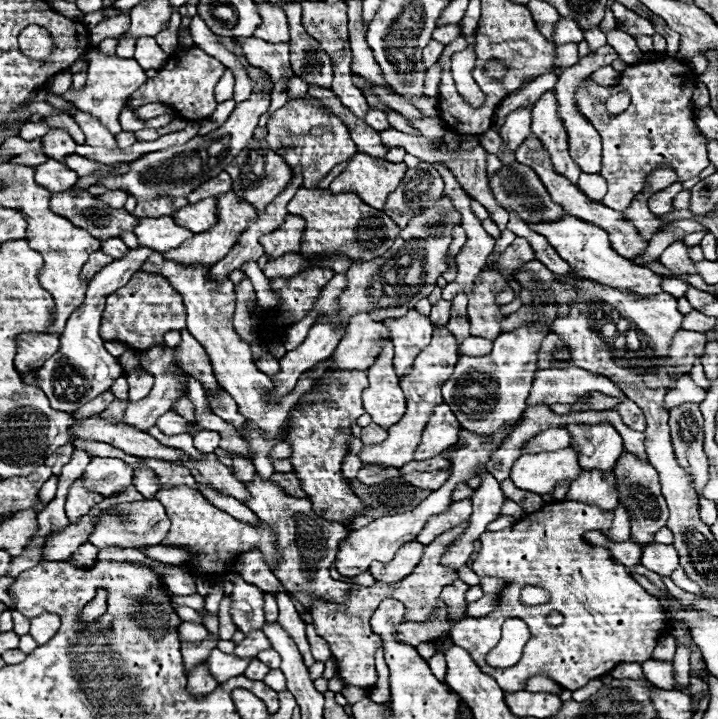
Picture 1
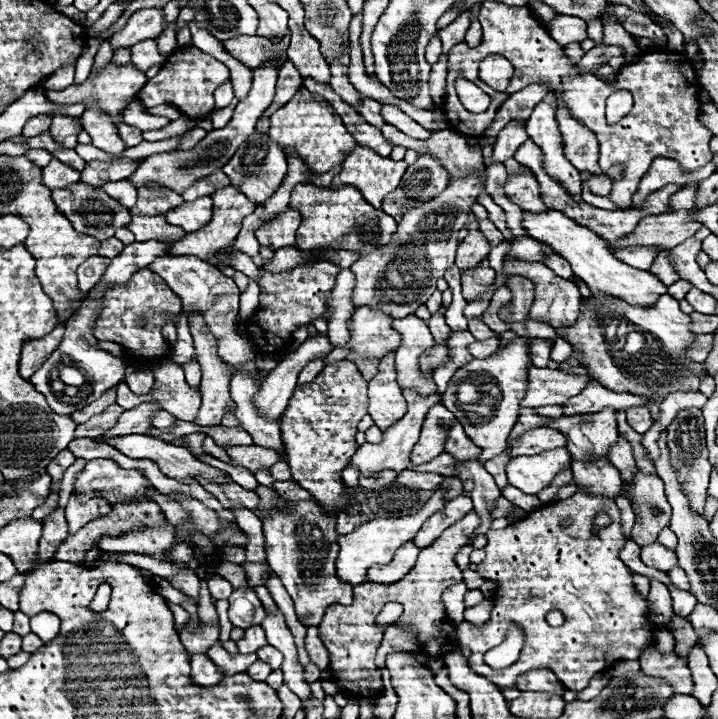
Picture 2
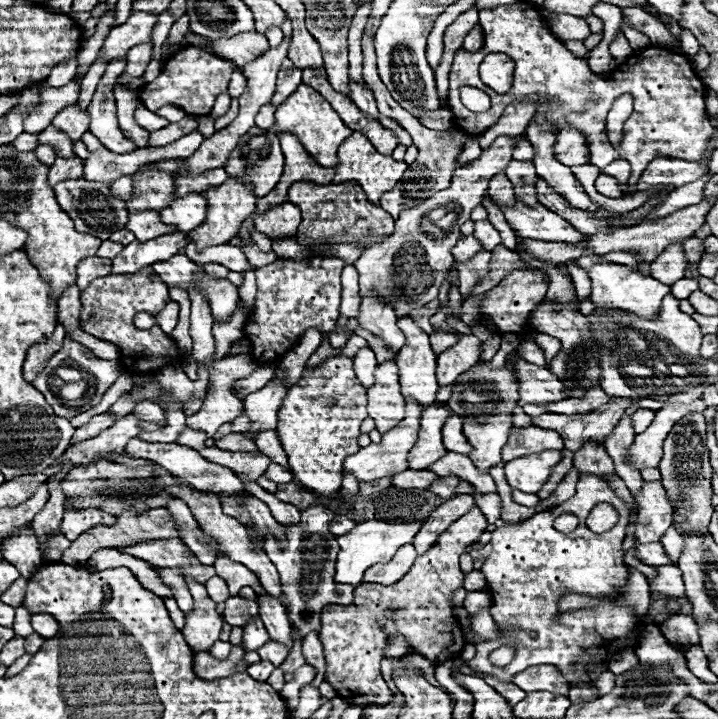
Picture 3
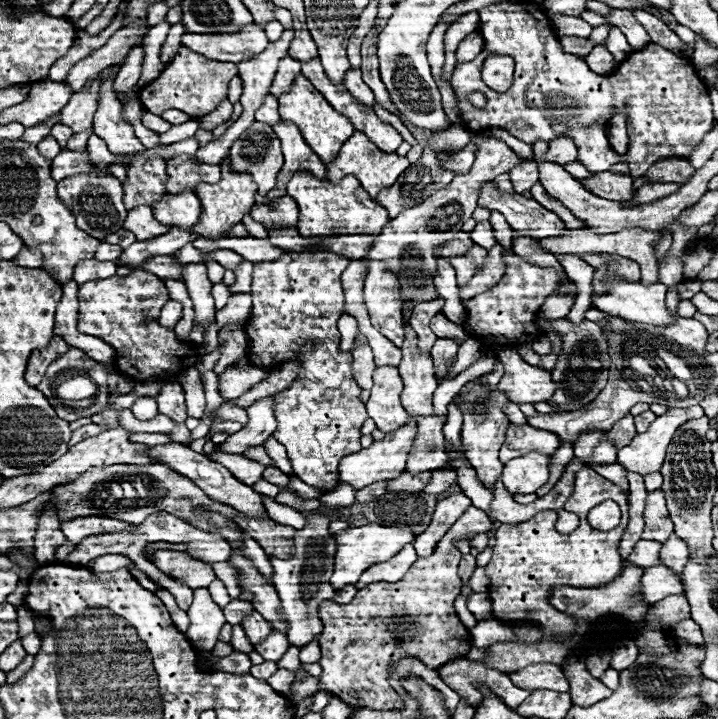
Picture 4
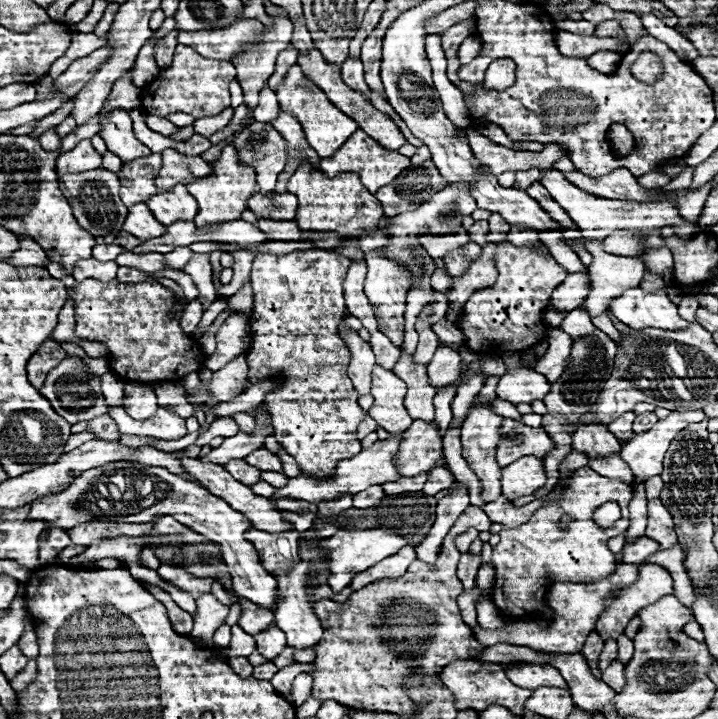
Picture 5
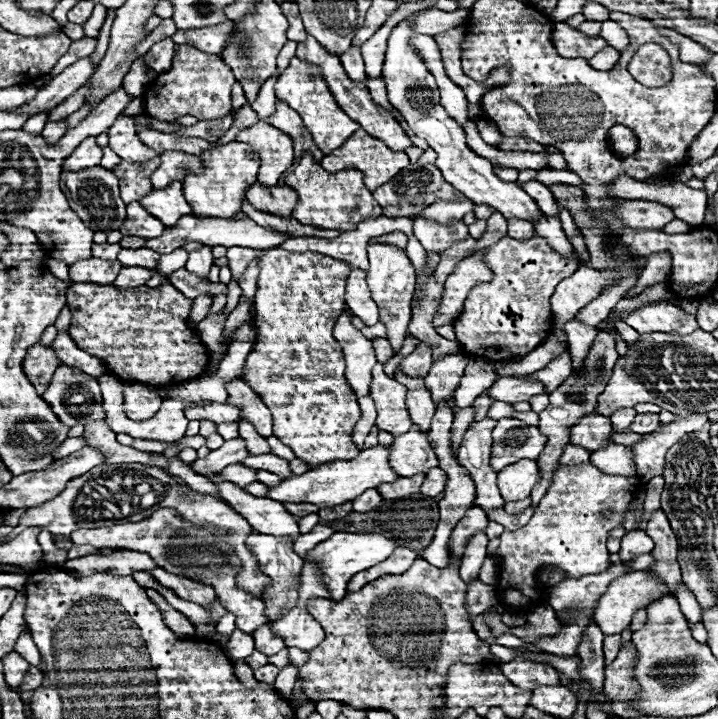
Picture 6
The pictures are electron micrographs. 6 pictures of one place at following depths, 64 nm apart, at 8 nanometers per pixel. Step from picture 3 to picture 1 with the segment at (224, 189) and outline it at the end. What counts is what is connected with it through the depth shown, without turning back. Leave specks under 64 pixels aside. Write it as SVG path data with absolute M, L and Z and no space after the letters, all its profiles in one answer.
M234 192L218 196L218 206L220 206L218 224L212 226L208 232L196 234L192 240L184 242L180 248L176 248L172 252L164 252L164 260L172 260L172 262L184 264L184 266L212 266L218 260L222 260L236 246L240 234L248 228L248 224L252 220L256 220L258 212L248 202L242 202L238 196L234 196Z

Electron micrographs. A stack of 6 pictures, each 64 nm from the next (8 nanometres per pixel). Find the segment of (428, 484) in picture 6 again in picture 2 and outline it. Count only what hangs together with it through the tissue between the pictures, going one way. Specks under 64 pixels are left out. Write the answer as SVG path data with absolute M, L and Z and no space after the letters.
M446 478L444 484L440 484L440 488L446 488L446 500L452 500L456 496L466 496L460 478Z

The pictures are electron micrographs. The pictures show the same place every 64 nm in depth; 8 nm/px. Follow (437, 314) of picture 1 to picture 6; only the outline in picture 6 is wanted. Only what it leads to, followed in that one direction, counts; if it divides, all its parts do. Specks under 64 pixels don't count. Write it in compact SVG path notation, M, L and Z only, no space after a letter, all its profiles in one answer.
M446 354L430 366L426 374L426 388L432 392L432 400L446 400L448 406L454 406L454 392L460 384L464 368L468 364L468 356L464 354Z

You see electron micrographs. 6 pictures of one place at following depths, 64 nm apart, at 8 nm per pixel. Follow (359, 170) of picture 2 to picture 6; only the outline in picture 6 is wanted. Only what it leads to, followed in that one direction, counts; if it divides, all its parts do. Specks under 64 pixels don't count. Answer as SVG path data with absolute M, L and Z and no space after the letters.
M358 128L358 132L354 132L336 152L330 152L328 156L324 156L320 160L320 166L334 174L334 172L340 172L340 170L346 170L346 168L352 168L352 170L360 170L364 174L364 184L368 186L370 192L374 192L378 186L386 184L388 180L392 180L392 176L396 176L396 172L400 172L402 168L406 168L410 164L408 156L404 152L394 152L390 150L388 146L384 146L380 140L368 136L362 128Z

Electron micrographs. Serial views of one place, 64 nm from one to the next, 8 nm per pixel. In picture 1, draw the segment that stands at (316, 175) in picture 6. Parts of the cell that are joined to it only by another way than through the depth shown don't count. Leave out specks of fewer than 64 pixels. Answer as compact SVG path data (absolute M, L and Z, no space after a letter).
M298 188L294 198L288 204L288 214L300 216L306 222L302 236L302 252L306 254L346 254L352 262L368 262L376 256L382 256L392 240L398 236L398 226L388 214L368 208L356 194L330 194L320 188Z

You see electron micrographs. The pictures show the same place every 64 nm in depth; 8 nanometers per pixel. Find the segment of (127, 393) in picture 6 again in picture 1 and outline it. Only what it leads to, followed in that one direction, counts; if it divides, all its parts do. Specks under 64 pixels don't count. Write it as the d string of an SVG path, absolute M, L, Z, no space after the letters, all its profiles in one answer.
M168 410L164 416L158 418L158 428L166 436L176 436L176 434L188 434L188 426L194 426L192 422L184 420L180 414L174 410Z

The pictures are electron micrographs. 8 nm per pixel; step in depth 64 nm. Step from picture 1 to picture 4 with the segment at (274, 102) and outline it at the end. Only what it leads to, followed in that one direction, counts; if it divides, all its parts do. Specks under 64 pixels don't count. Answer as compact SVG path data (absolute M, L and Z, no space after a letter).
M284 56L280 60L280 66L278 66L278 72L276 72L276 78L272 82L272 88L270 88L270 94L274 96L282 96L284 92L290 90L290 84L294 84L294 78L300 74L300 62L294 62L292 56Z

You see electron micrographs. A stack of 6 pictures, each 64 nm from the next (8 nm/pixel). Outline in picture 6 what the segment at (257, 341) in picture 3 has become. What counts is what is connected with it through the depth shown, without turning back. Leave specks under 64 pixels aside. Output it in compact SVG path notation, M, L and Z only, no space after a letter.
M282 248L264 250L258 260L258 288L254 298L252 326L256 330L254 348L246 358L244 382L260 394L262 402L272 408L274 436L286 444L296 458L308 468L328 464L328 460L352 460L360 452L352 442L352 432L360 420L360 408L356 394L344 378L344 354L340 344L332 336L332 328L344 312L344 280L348 278L350 266L342 260L318 254L318 252L286 252Z

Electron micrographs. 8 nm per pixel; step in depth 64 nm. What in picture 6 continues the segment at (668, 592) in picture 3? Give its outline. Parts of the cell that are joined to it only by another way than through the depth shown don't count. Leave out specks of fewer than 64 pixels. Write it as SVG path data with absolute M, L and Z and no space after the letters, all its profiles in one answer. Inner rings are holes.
M648 568L626 574L608 586L608 590L598 602L594 622L598 624L604 636L622 634L622 630L630 626L630 620L636 610L652 604L660 598L660 594L664 596L664 592L668 592L668 586L658 580ZM646 588L652 592L656 590L656 594L648 602L644 602Z

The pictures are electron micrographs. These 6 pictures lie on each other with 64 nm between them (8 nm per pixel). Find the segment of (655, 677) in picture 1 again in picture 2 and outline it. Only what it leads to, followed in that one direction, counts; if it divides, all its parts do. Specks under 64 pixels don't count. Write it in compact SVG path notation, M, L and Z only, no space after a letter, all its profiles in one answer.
M652 644L640 656L640 666L642 666L642 672L648 672L648 676L664 678L668 686L676 688L676 692L692 694L692 690L694 690L694 682L692 682L688 666L674 652L672 654L660 654L656 650L656 644Z

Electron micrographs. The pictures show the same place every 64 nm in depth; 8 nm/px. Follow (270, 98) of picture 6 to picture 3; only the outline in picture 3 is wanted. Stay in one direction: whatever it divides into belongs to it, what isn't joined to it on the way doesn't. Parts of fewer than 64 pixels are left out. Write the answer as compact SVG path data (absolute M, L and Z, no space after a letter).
M266 104L264 108L260 108L260 112L256 116L256 126L258 128L272 128L274 126L274 108L272 108L272 104Z

